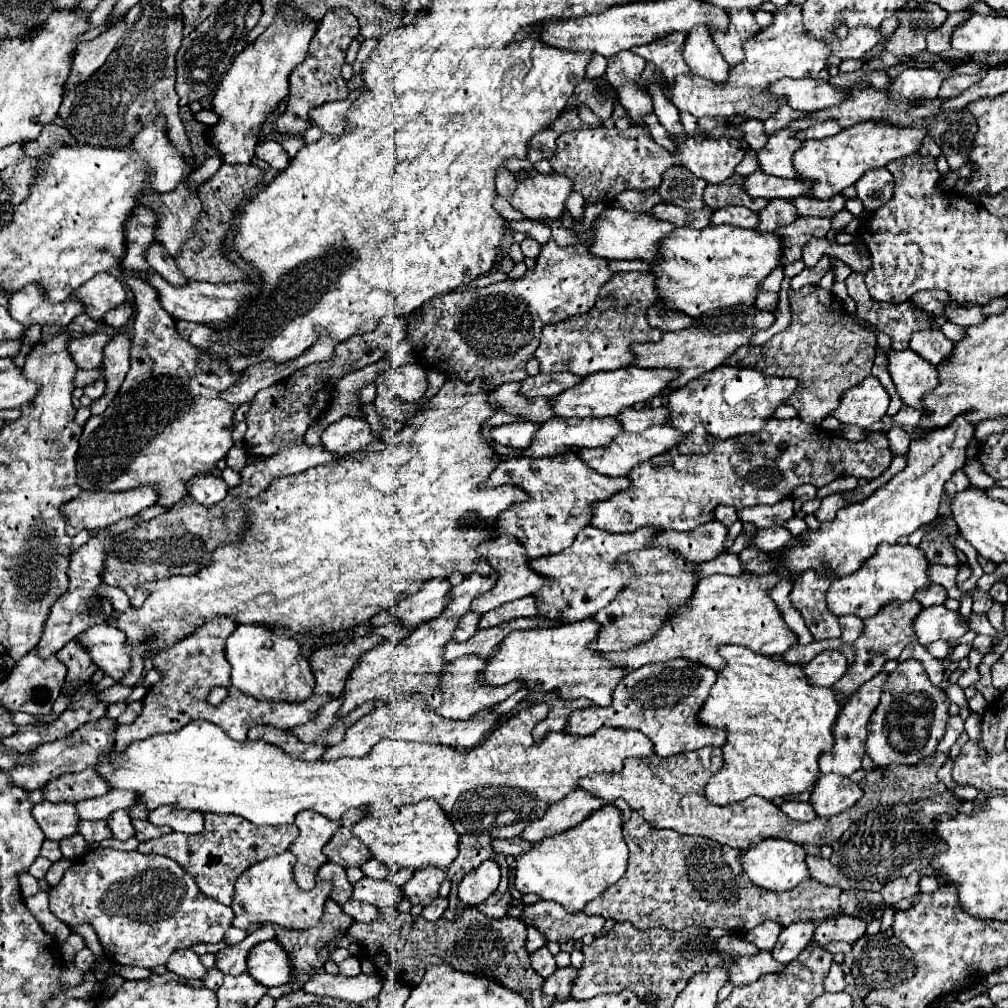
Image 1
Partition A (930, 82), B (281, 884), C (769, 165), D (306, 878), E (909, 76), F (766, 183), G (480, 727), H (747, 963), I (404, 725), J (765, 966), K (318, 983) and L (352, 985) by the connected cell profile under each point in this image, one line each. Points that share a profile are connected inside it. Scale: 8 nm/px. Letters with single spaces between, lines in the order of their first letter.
A E
B
C
D
F
G I
H J
K L

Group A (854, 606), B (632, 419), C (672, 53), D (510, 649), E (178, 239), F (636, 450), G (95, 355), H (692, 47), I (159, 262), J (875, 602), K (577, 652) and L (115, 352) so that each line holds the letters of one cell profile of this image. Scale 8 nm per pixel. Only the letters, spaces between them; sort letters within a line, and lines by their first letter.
A J
B
C
D K
E
F
G
H
I
L

